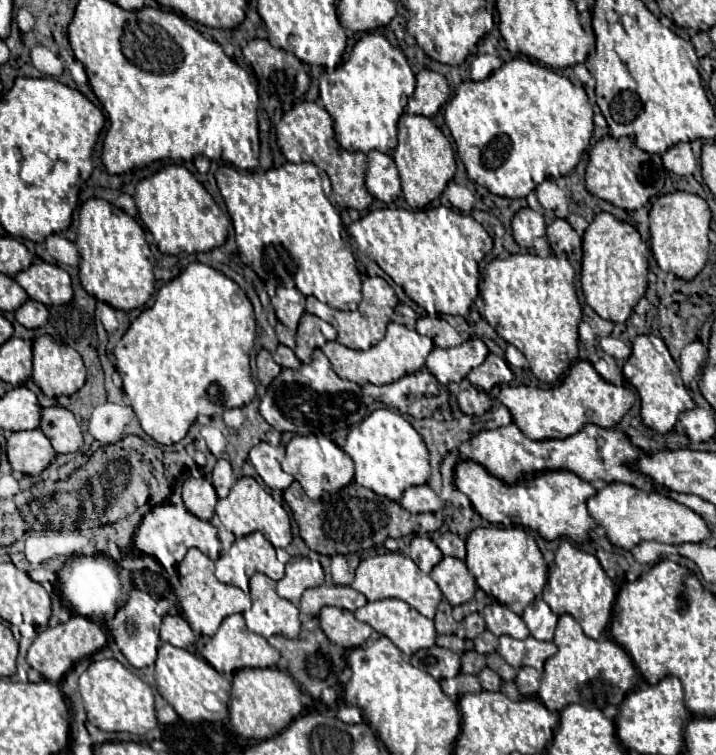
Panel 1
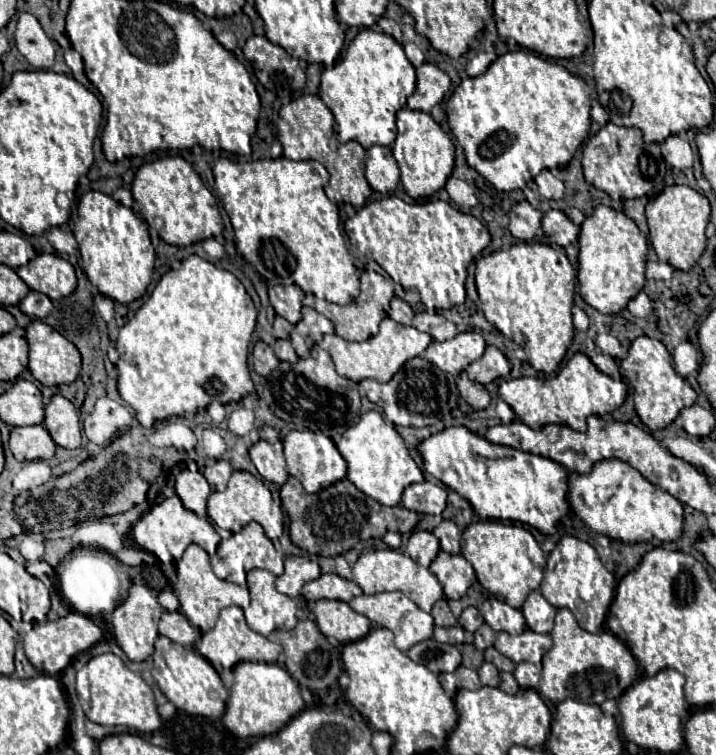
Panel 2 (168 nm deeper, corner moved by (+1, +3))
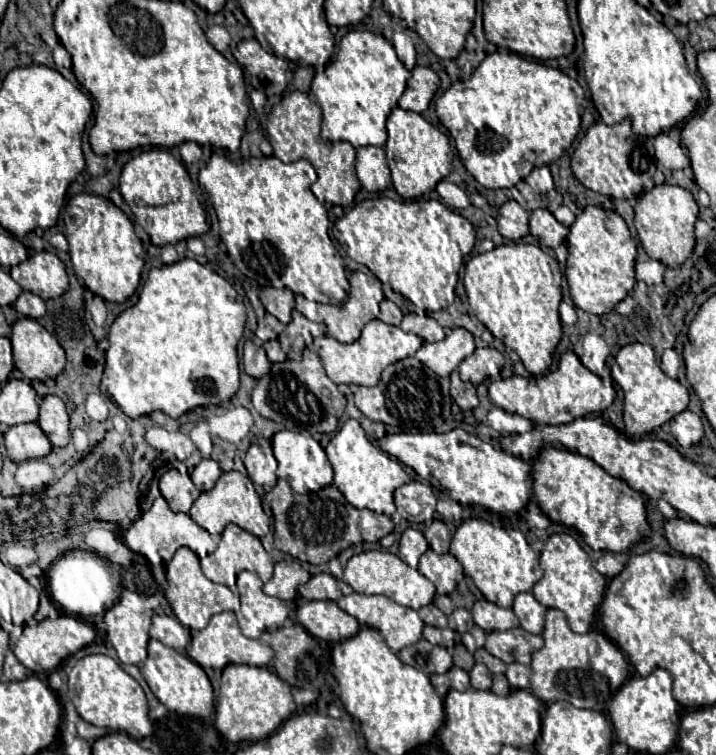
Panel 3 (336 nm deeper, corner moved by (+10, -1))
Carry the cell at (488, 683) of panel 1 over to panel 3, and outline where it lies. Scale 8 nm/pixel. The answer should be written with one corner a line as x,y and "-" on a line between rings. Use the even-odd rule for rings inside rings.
482,663
474,665
474,669
470,671
470,685
474,689
490,689
492,675
490,675
490,671
488,671
486,665
482,665

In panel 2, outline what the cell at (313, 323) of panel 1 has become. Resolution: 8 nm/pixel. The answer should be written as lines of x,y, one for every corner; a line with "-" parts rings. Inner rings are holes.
311,307
302,308
302,319
290,333
290,343
300,358
309,356
312,346
326,334
334,333
334,325

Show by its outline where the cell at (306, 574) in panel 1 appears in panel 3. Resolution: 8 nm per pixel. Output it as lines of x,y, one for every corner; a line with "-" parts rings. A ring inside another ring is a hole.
280,561
274,565
274,575
268,583
264,583
264,593
292,601
296,599
298,585
306,583
310,579
310,573
300,565
300,561

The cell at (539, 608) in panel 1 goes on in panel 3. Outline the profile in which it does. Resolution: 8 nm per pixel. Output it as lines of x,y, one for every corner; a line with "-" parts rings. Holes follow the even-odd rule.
520,593
514,599
512,605
516,617
520,619
520,627
524,627
528,633
542,633
544,629
544,617
546,617
546,607
540,605
532,593

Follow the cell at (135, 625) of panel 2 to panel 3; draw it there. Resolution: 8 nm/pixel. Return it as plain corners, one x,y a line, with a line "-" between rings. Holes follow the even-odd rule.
124,589
120,601
106,611
106,638
124,665
140,665
146,659
150,617
144,597
130,589

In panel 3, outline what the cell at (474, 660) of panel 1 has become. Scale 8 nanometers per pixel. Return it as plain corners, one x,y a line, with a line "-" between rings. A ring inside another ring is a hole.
458,643
454,647
452,657
454,657
454,665
460,667
460,669
464,669
464,671
470,671
474,667
474,657
468,653
468,649
462,643

